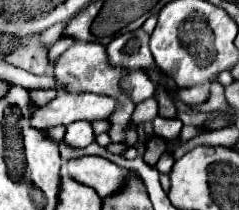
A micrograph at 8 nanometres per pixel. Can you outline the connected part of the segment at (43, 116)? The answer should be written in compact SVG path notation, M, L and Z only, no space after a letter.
M59 91L57 97L43 105L35 113L35 127L57 127L69 125L73 121L107 121L119 107L119 101L97 93L65 93Z

